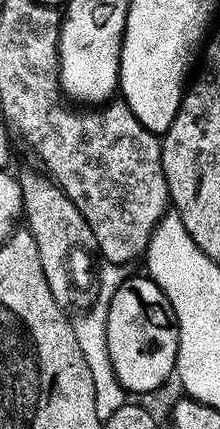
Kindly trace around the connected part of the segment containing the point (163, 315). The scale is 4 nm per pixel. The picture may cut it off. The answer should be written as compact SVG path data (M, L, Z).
M126 277L113 294L106 316L106 344L114 372L126 391L145 394L171 378L177 364L177 327L167 296L152 278Z

